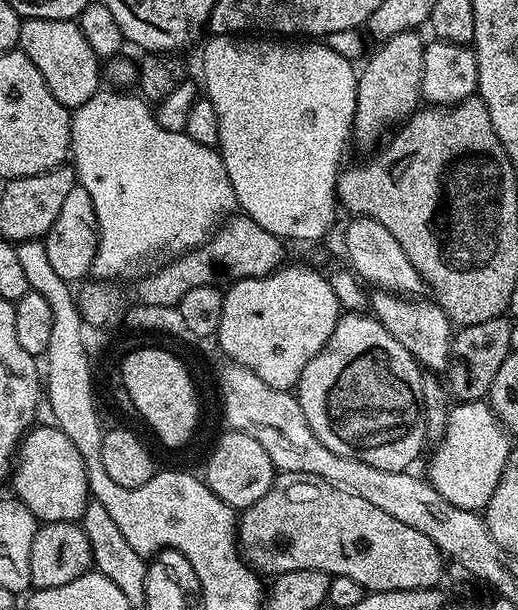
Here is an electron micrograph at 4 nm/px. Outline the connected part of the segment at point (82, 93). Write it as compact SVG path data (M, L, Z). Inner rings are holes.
M22 19L19 50L35 62L39 74L43 74L43 82L47 82L47 90L59 98L64 108L72 110L83 106L83 102L87 102L87 98L94 96L102 87L102 61L95 50L91 50L87 38L83 38L83 30L77 20Z

